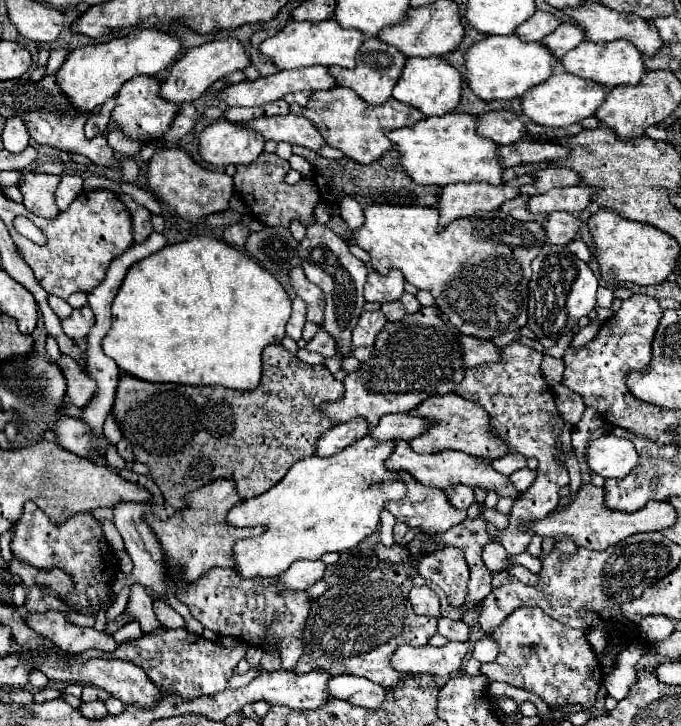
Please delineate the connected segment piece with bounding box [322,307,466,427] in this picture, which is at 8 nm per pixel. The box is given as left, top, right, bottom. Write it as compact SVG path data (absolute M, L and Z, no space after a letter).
M422 307L412 315L404 315L404 319L400 321L394 321L394 323L388 321L386 327L382 327L382 331L376 335L376 343L374 343L376 353L372 355L372 359L362 363L358 371L346 375L344 399L338 403L322 405L322 411L338 423L350 421L354 417L364 417L370 427L376 427L380 417L386 413L408 413L414 407L418 407L418 403L426 401L432 395L454 393L454 387L464 379L464 371L466 371L462 363L462 349L460 349L462 345L458 343L460 335L462 333L454 325L442 319L436 307Z

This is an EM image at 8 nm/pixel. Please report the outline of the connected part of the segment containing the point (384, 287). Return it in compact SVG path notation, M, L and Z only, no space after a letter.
M392 269L388 275L380 275L376 271L368 273L366 287L364 287L364 299L366 301L398 301L404 293L404 275L398 269Z

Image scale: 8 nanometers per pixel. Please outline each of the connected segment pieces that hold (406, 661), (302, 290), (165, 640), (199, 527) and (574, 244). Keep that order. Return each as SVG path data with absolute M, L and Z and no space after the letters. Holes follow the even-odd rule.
M448 643L444 647L410 647L402 645L392 657L392 665L402 673L430 673L434 677L456 675L462 659L468 653L468 643Z
M294 267L294 271L288 273L290 285L294 289L294 293L306 301L306 319L312 323L322 323L324 317L324 293L318 285L310 283L304 277L304 271L300 267Z
M160 627L152 633L146 633L144 637L136 639L136 641L120 643L120 647L114 653L90 649L80 655L66 655L66 661L84 663L88 659L102 657L102 659L124 659L124 661L132 661L138 665L150 665L150 681L156 683L156 687L162 687L166 693L176 693L178 697L190 701L190 699L196 699L202 695L224 691L228 687L228 679L234 673L234 667L246 655L246 649L248 649L248 645L244 645L244 643L238 643L234 649L228 649L220 643L206 641L202 635L190 633L186 629ZM218 653L224 655L226 663L214 663L214 657L218 657Z
M216 479L214 483L208 483L206 487L200 487L198 491L186 495L186 501L190 503L190 507L176 511L166 521L160 521L154 515L146 517L146 523L154 529L156 537L160 539L160 545L166 553L168 575L174 575L174 581L182 579L186 583L192 583L212 567L234 567L234 543L240 539L262 535L266 529L238 529L226 521L228 511L242 501L234 487L234 479Z
M580 237L572 239L572 241L570 241L570 245L568 245L568 249L570 249L578 259L582 259L584 263L588 263L588 261L590 261L590 251L588 251L586 243L584 243L584 241L580 241Z

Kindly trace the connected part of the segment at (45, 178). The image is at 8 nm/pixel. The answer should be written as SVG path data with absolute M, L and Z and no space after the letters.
M22 173L18 189L24 195L24 205L28 211L32 211L34 215L52 219L60 213L60 209L56 207L56 199L54 199L54 191L60 183L60 175L46 175L46 173Z

